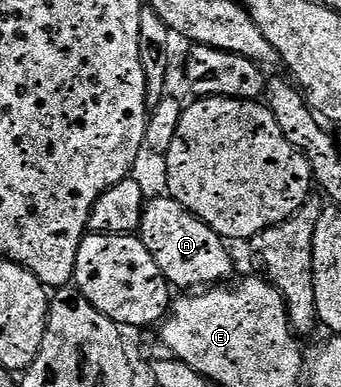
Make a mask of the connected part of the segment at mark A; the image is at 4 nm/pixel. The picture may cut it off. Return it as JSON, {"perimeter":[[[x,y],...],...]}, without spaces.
{"perimeter":[[[162,195],[156,200],[148,199],[144,203],[137,235],[153,254],[168,285],[175,290],[195,290],[200,286],[219,286],[230,281],[227,279],[230,278],[235,264],[227,253],[228,245],[223,237],[218,236],[206,222],[199,220],[171,199],[170,195]]]}

